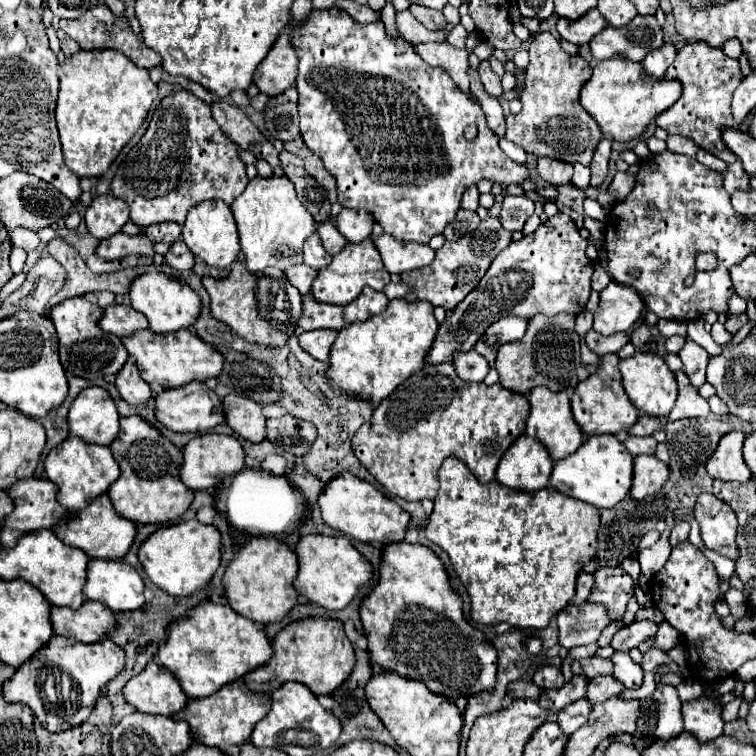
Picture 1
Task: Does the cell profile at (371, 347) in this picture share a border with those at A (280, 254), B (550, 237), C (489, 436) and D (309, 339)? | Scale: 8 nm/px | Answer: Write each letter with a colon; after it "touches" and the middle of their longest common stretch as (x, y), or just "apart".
A: apart
B: touches (431, 343)
C: touches (399, 385)
D: touches (332, 344)

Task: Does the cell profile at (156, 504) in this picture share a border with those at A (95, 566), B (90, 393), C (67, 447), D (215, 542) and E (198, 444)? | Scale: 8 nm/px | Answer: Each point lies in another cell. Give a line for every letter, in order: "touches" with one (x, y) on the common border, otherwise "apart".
A: apart
B: touches (119, 430)
C: touches (119, 470)
D: touches (170, 523)
E: touches (179, 473)

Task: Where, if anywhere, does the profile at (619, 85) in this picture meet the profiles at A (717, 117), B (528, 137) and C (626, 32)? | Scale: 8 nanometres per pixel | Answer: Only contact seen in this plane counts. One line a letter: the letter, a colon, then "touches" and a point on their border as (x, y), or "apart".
A: touches (677, 99)
B: touches (583, 106)
C: touches (618, 56)

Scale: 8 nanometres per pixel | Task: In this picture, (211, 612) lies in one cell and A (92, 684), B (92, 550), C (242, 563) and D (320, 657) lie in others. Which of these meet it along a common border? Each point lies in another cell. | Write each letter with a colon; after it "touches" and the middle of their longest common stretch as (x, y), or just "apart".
A: apart
B: apart
C: touches (243, 615)
D: touches (265, 663)

